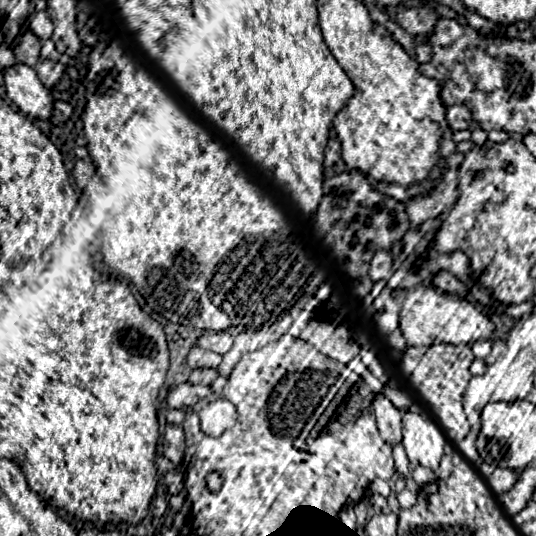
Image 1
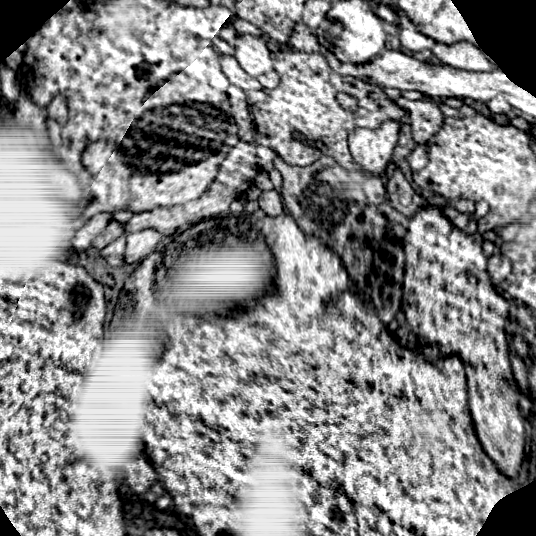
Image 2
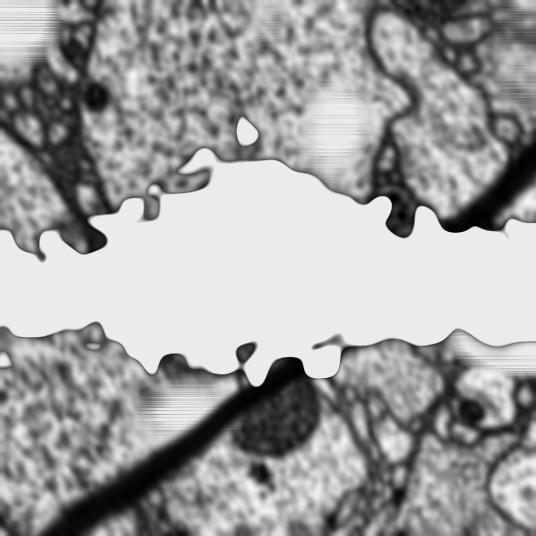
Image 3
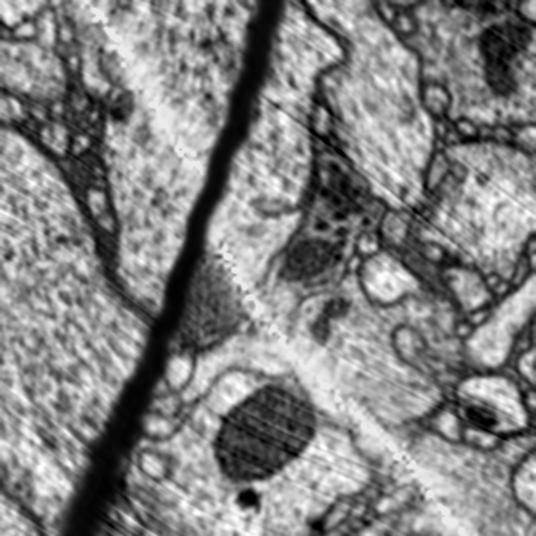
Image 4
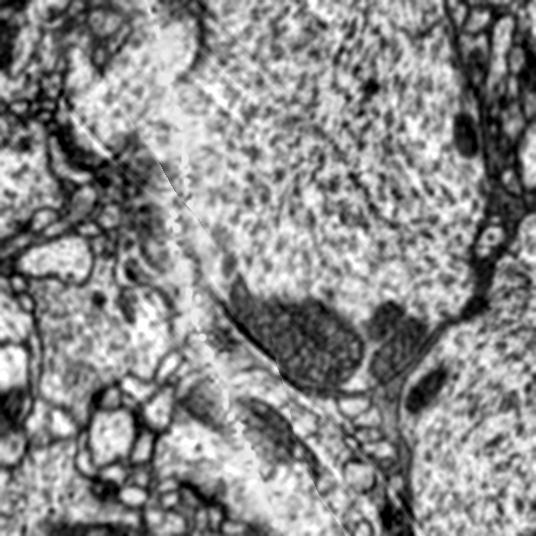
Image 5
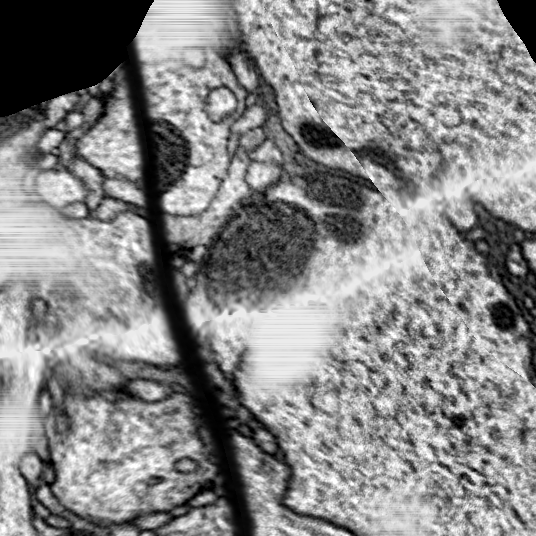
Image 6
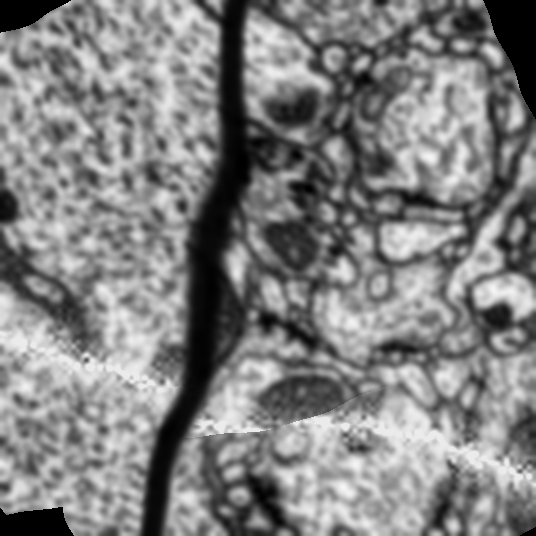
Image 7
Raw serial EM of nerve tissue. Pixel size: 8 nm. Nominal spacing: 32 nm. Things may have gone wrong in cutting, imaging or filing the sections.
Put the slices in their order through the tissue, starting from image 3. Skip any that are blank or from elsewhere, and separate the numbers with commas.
3, 4, 2, 6, 5, 1, 7

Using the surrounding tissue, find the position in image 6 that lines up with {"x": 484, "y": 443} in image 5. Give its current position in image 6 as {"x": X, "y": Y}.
{"x": 316, "y": 21}

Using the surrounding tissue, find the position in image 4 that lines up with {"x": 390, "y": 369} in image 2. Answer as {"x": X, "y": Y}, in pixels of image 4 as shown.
{"x": 283, "y": 112}

